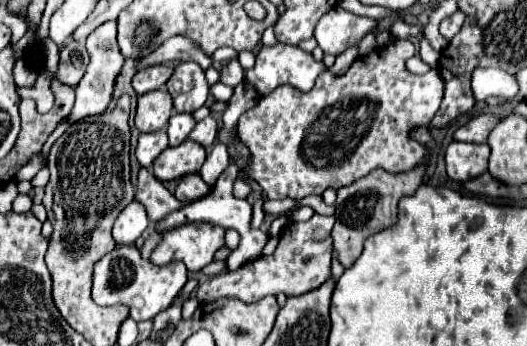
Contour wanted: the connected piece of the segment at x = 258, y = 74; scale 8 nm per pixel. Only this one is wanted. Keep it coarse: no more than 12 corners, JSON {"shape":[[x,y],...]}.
{"shape":[[262,45],[246,81],[260,95],[310,91],[324,63],[300,47]]}

